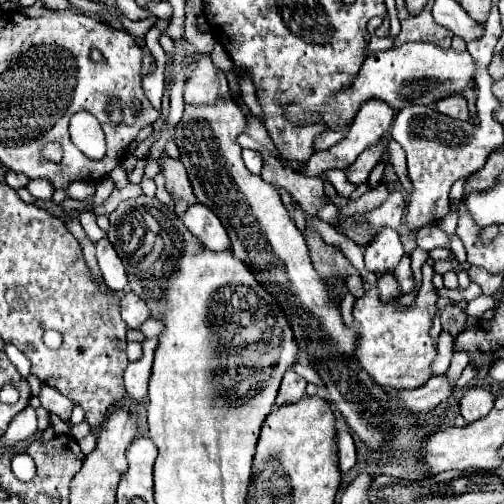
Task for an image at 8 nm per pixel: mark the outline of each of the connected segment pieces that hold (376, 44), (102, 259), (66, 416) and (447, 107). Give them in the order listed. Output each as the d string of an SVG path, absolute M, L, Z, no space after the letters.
M372 36L370 44L366 46L366 52L372 54L376 50L386 50L386 48L392 48L392 38L376 38L376 36Z
M102 238L96 244L96 248L98 248L98 252L96 252L98 266L100 266L100 272L102 272L106 286L110 290L122 290L128 284L128 276L126 276L126 268L122 264L122 260L118 258L116 250L108 242L108 238Z
M42 386L42 390L40 390L40 394L38 394L38 398L40 398L40 402L42 402L42 406L50 412L50 414L56 414L58 418L62 418L62 420L70 420L70 414L72 414L72 402L66 398L66 396L62 396L58 390L52 390L50 386Z
M452 96L452 98L442 98L440 102L436 102L438 112L448 114L450 118L460 118L460 120L468 120L468 104L462 96Z

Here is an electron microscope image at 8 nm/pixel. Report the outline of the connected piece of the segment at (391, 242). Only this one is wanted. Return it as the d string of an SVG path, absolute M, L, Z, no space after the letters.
M382 228L376 240L364 250L366 270L380 276L392 272L402 258L402 242L400 236L392 228Z

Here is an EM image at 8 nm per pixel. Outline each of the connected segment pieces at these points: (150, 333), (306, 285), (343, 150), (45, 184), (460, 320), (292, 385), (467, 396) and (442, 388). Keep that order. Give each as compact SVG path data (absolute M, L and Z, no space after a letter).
M148 318L144 324L142 324L142 328L140 328L140 332L142 334L146 334L146 338L156 338L158 334L160 334L160 330L164 328L164 324L158 320L158 318Z
M208 54L198 56L194 62L184 86L184 102L186 110L176 126L174 140L196 198L220 218L232 240L232 254L252 270L284 310L298 348L308 354L312 368L326 386L326 398L340 410L368 450L382 450L394 438L390 398L382 386L376 386L360 370L356 362L356 330L344 326L338 298L328 292L324 278L314 270L306 240L282 204L278 190L244 166L236 138L246 128L246 116L230 96L226 74L212 64Z
M380 100L366 102L366 104L360 108L360 112L356 114L356 118L354 118L354 122L352 122L348 134L344 136L344 140L338 142L336 146L332 146L330 150L314 152L312 158L308 160L308 164L306 164L306 168L304 168L302 174L306 174L306 176L318 176L318 174L322 174L322 172L326 172L326 170L332 170L332 168L346 170L348 166L352 166L352 162L354 162L368 146L372 146L372 144L376 144L376 142L380 142L380 140L384 138L384 134L388 132L390 124L392 124L392 118L394 118L394 110L392 110L386 102L380 102Z
M32 180L32 182L28 184L28 190L30 190L30 194L32 194L34 198L50 200L56 188L54 188L52 182L48 182L48 180Z
M448 306L444 308L444 312L440 314L440 320L442 320L442 328L448 330L452 336L458 336L458 332L464 330L464 324L466 324L466 314L460 312L458 306Z
M288 370L282 378L276 406L282 406L286 402L296 402L304 396L304 392L306 392L306 380L302 376L298 376L294 370Z
M472 386L464 392L464 396L460 400L460 414L468 422L476 422L476 420L484 418L494 408L494 400L496 398L488 388Z
M446 374L430 378L422 388L416 390L400 390L400 402L414 414L418 412L428 412L446 398L452 396L456 384L450 384L446 380Z

